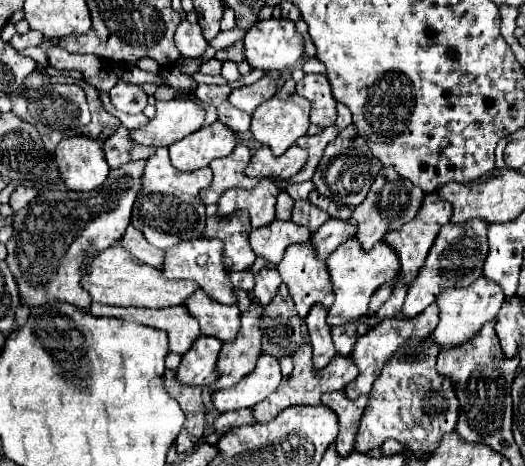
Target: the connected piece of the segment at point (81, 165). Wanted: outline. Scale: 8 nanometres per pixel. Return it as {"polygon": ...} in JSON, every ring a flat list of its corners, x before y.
{"polygon":[[89,137,63,139,55,149,55,161,63,183,73,191,93,191,109,175,101,145]]}

